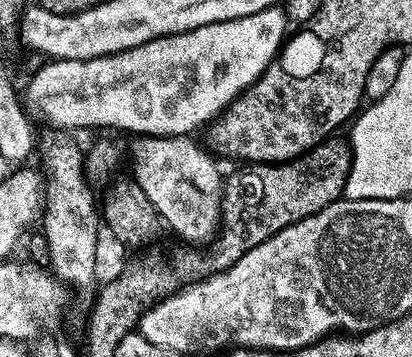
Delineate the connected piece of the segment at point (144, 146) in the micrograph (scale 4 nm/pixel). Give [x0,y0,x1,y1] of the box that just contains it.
[133,136,225,246]

